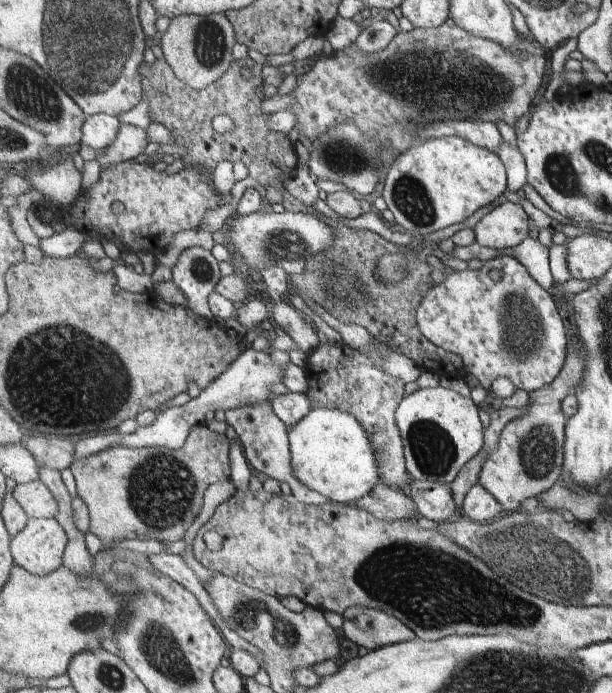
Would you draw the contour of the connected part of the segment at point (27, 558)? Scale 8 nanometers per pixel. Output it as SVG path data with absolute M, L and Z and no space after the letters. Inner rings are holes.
M31 517L26 528L12 538L12 554L16 565L35 576L46 576L64 566L68 542L68 533L56 518Z

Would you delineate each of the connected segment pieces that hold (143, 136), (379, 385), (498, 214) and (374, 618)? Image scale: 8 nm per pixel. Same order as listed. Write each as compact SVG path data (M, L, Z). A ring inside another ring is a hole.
M120 124L120 132L112 146L107 146L105 152L95 156L93 162L101 166L101 170L107 170L109 166L122 164L135 160L143 155L145 146L149 143L147 131L133 124Z
M344 342L320 343L319 347L312 349L306 356L304 369L308 380L306 394L311 398L312 408L325 407L325 396L331 396L333 404L337 402L337 398L339 402L345 402L348 412L352 413L357 420L361 420L361 424L367 428L369 437L373 440L373 449L377 454L377 460L380 461L381 481L395 489L407 490L412 479L406 466L404 441L396 418L397 408L400 408L401 402L405 399L405 382L387 374L383 368L373 364L373 360L367 354L349 347Z
M505 202L485 215L474 230L479 244L491 250L517 247L529 237L529 216L521 204Z
M357 606L345 612L344 636L362 651L375 651L418 637L409 626L387 612Z

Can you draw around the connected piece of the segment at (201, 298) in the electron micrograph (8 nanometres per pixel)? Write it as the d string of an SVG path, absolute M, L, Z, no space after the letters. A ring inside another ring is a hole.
M202 247L185 250L173 266L173 282L183 292L187 308L211 321L214 318L209 298L222 278L220 262L213 252Z

